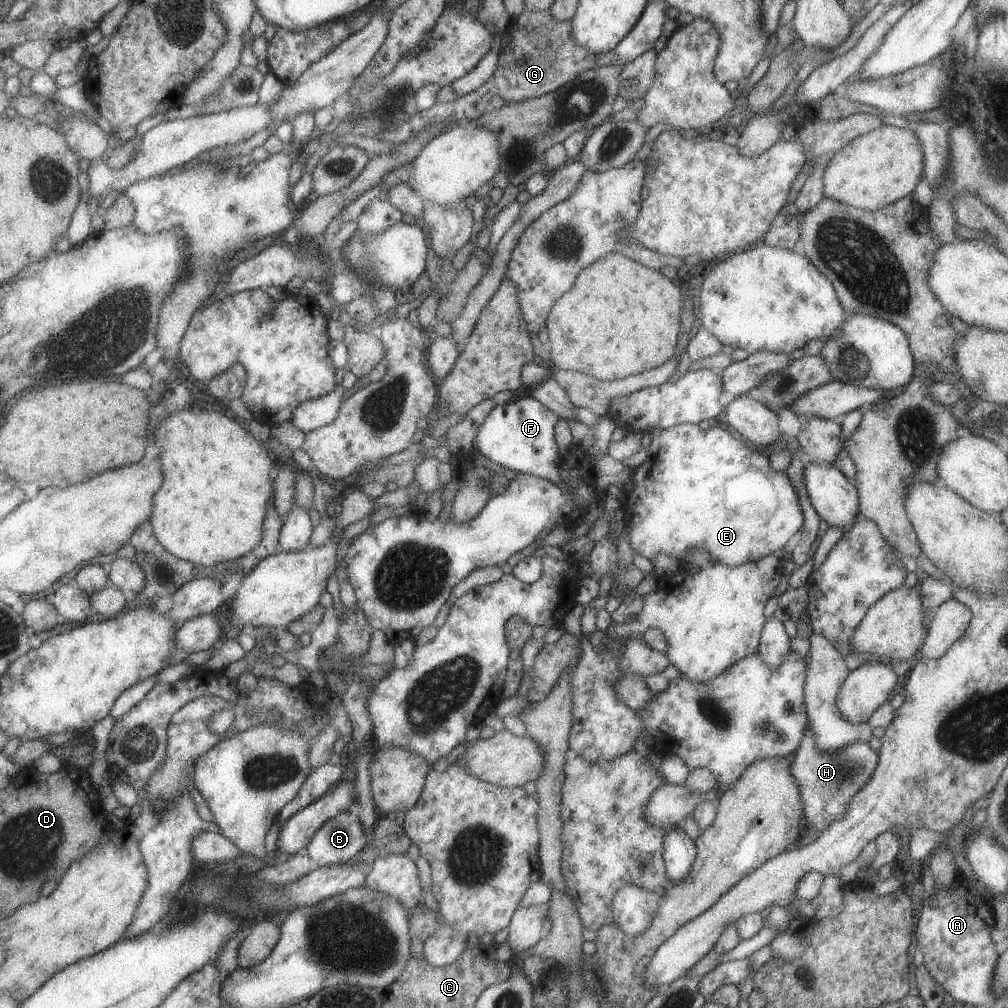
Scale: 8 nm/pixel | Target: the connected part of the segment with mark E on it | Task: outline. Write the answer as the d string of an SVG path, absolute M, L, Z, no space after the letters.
M681 423L671 428L660 430L660 428L650 428L648 432L650 443L647 446L647 454L645 460L638 466L638 470L633 470L632 487L618 493L619 506L625 512L625 527L627 538L631 550L649 561L657 553L665 553L667 556L675 558L677 561L684 556L685 551L692 548L700 549L707 552L713 563L727 565L728 567L736 567L740 564L751 562L769 553L777 553L781 550L791 535L799 531L803 524L803 515L798 503L797 495L793 490L792 484L786 477L784 472L774 472L769 466L768 458L758 452L755 446L747 446L743 444L742 439L730 430L722 430L715 426L706 431L702 431L693 423Z

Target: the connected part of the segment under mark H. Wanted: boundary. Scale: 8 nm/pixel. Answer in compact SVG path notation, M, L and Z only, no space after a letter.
M804 724L802 739L799 741L789 765L791 778L795 781L802 802L802 813L806 826L811 826L813 830L820 833L828 824L843 816L847 805L858 790L871 778L878 763L878 752L874 752L867 741L851 741L841 748L832 751L820 751L814 732L810 729L810 724Z

